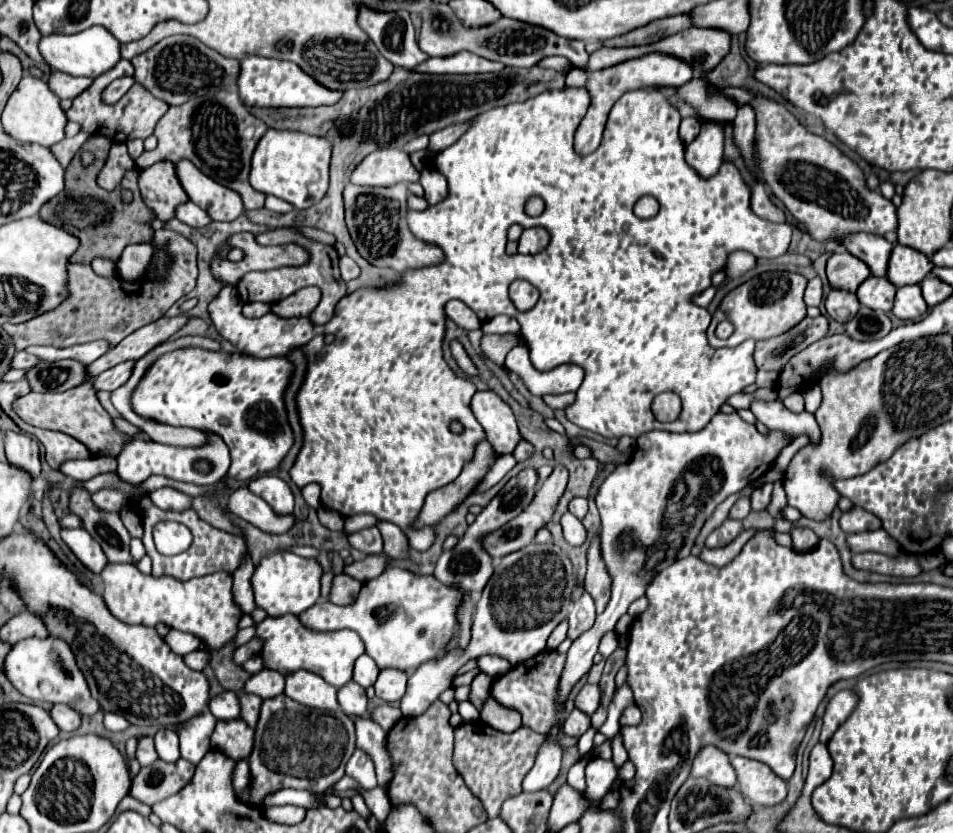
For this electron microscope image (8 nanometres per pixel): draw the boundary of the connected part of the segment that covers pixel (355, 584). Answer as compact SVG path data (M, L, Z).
M336 574L332 580L332 590L330 590L330 602L332 604L340 604L340 606L348 606L356 600L358 592L362 588L362 582L354 580L348 574Z

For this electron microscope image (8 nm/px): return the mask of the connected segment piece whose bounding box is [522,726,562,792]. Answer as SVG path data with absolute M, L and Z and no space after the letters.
M560 726L550 728L548 738L540 744L534 768L526 774L522 784L526 792L544 790L558 776L560 760L562 760L562 746L558 744L558 732L560 732Z

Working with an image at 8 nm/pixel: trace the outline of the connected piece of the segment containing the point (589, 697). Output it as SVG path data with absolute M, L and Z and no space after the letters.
M584 684L578 692L578 696L574 698L574 708L592 716L598 708L598 702L600 702L600 688L594 684Z

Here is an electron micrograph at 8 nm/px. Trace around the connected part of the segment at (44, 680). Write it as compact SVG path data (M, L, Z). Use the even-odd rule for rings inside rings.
M32 636L32 638L12 644L10 652L4 658L4 676L12 682L12 686L20 694L24 694L32 700L50 702L50 704L62 702L84 716L96 714L100 708L100 704L90 696L90 688L86 684L86 678L80 672L68 642L62 638L54 638L54 636L34 638Z

